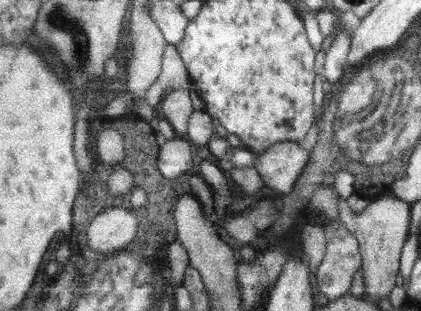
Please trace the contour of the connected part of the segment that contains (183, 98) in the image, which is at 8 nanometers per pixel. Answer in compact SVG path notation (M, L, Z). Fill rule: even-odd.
M178 88L167 94L157 108L158 114L173 125L181 139L188 139L189 118L193 110L190 89L184 88Z

